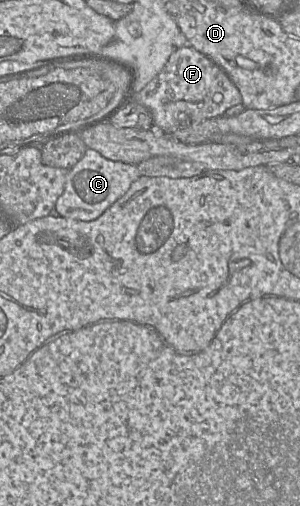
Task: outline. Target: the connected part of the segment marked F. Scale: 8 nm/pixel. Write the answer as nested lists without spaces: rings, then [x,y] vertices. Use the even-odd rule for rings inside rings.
[[[190,45],[176,48],[161,72],[130,100],[146,107],[152,114],[153,127],[171,135],[179,128],[179,119],[193,124],[220,117],[240,103],[242,96],[227,73],[210,58]]]

